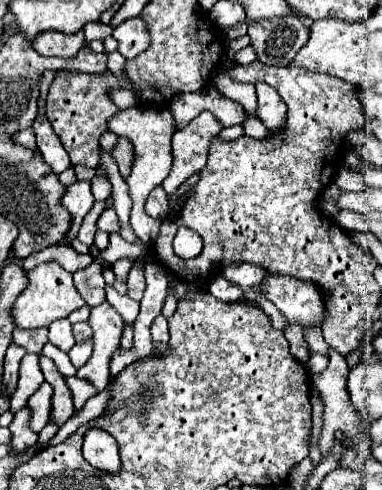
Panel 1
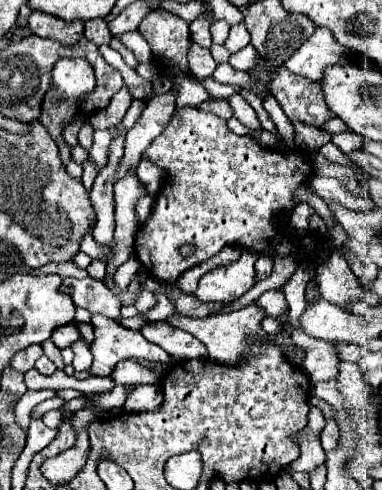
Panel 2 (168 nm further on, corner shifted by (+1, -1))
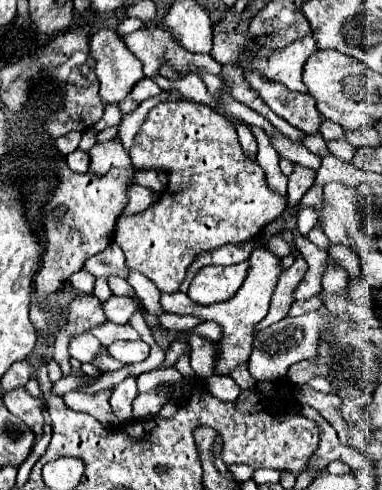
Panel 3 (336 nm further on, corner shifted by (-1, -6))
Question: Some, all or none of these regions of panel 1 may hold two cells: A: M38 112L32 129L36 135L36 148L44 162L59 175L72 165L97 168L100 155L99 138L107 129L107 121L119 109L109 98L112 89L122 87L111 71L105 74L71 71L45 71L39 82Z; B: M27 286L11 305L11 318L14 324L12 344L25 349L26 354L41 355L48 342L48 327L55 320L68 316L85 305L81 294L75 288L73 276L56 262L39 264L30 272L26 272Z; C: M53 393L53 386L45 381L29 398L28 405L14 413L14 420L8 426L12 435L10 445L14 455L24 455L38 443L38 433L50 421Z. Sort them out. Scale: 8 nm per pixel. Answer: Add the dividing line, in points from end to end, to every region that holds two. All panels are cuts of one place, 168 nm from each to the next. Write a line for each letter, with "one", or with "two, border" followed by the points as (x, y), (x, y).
A: two, border (59, 72), (48, 87), (45, 99), (45, 116), (72, 164)
B: two, border (47, 327), (36, 327), (34, 329), (14, 328)
C: two, border (28, 405), (30, 409), (30, 426), (38, 432)

